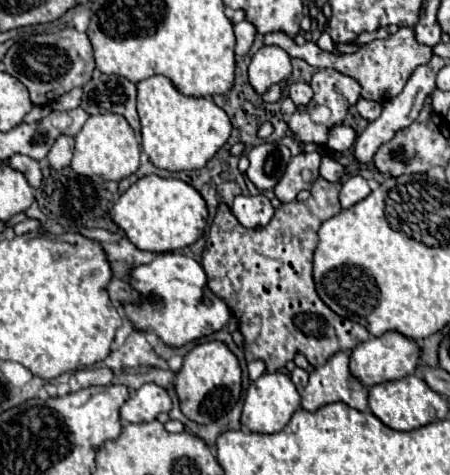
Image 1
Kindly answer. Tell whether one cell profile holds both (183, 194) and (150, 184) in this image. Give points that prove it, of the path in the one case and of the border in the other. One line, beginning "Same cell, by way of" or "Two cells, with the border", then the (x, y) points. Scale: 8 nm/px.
Same cell, by way of (169, 187)

